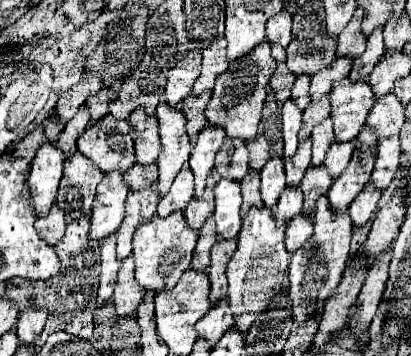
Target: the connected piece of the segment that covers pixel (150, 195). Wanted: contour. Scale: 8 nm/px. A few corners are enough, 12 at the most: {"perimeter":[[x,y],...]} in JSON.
{"perimeter":[[156,188],[130,192],[126,218],[116,232],[118,260],[132,254],[132,234],[152,218],[158,204]]}

